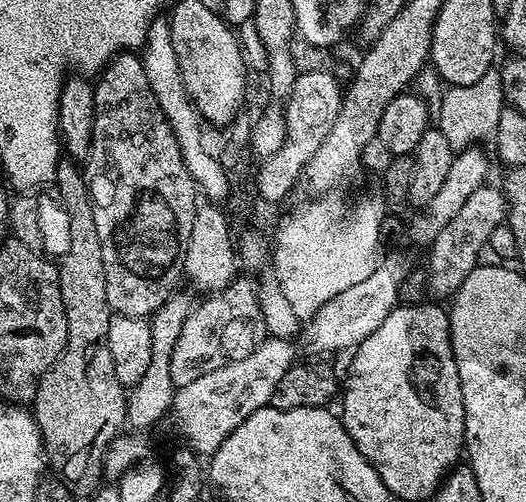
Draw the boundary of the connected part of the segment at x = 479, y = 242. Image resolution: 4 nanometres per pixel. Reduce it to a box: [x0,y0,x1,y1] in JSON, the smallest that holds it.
[426,186,507,297]

